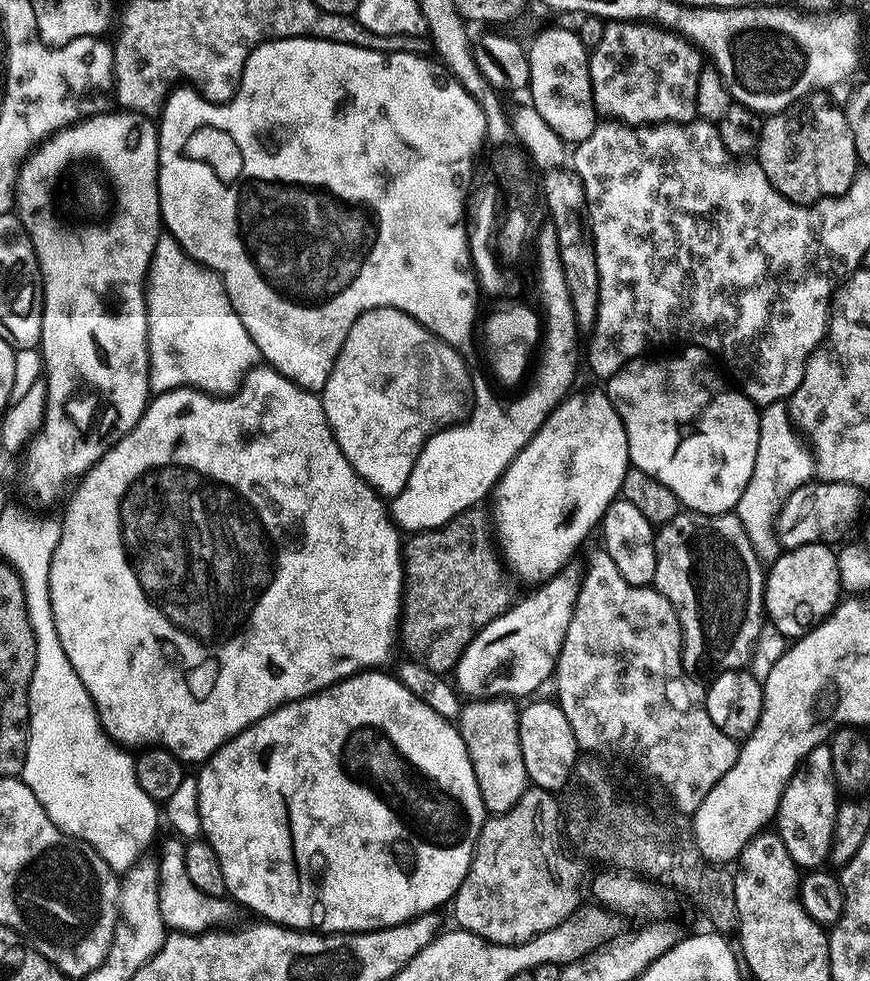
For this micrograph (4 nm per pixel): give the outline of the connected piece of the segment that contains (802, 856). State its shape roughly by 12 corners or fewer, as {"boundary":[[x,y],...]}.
{"boundary":[[809,747],[775,818],[797,869],[829,859],[838,787]]}

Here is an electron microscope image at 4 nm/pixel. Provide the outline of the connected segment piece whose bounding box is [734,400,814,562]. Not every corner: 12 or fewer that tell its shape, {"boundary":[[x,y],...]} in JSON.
{"boundary":[[783,400],[759,409],[754,474],[734,509],[761,561],[774,521],[814,476]]}

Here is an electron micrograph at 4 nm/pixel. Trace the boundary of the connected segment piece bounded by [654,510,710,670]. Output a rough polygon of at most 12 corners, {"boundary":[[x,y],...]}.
{"boundary":[[696,512],[656,532],[654,587],[674,606],[682,659],[708,670],[700,648],[686,542]]}

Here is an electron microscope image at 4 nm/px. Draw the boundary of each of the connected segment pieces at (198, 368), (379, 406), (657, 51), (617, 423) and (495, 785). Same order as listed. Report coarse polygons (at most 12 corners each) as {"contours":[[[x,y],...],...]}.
{"contours":[[[161,234],[148,386],[226,396],[261,363],[215,272]],[[397,308],[346,334],[320,404],[381,497],[465,419],[467,362]],[[605,23],[588,65],[601,117],[697,119],[702,56],[671,30]],[[607,391],[565,398],[494,489],[505,563],[532,586],[621,495]],[[470,700],[458,719],[485,811],[500,815],[530,782],[519,709]]]}

